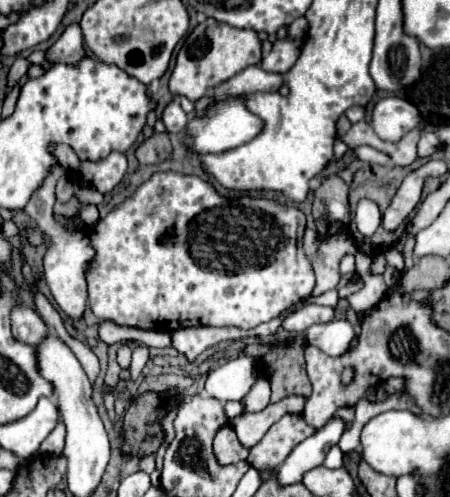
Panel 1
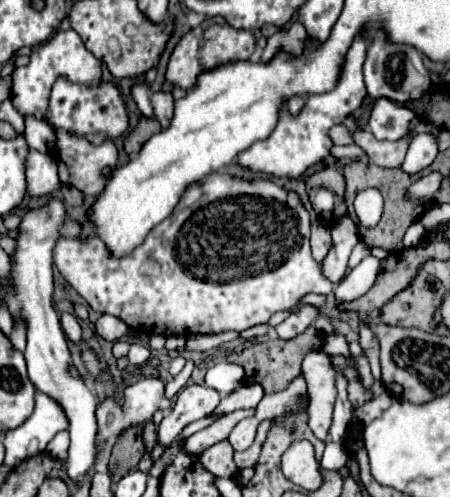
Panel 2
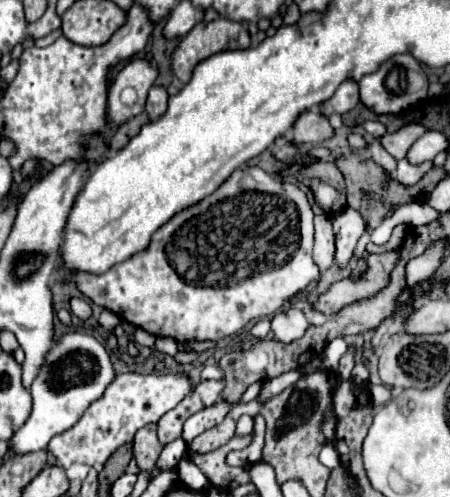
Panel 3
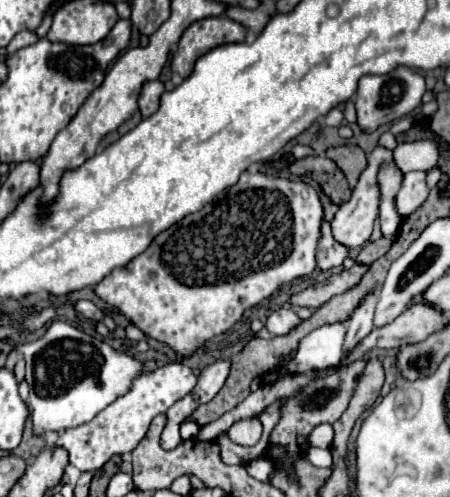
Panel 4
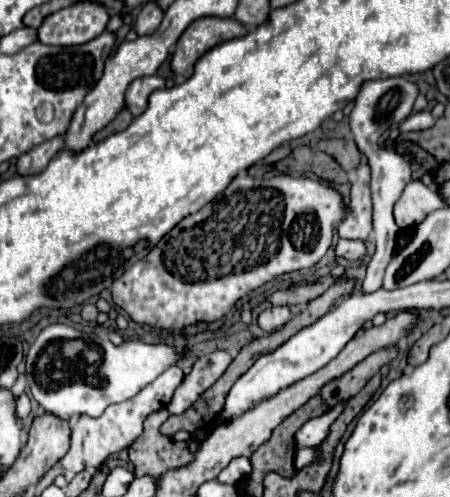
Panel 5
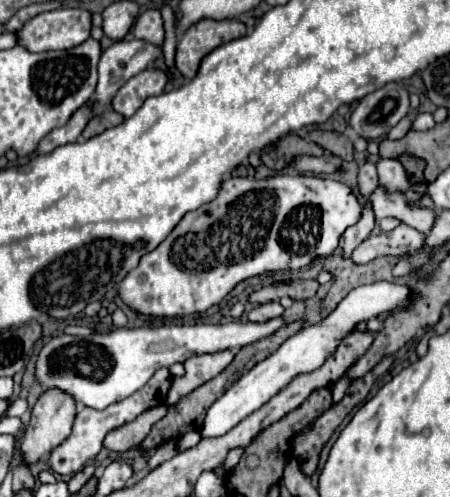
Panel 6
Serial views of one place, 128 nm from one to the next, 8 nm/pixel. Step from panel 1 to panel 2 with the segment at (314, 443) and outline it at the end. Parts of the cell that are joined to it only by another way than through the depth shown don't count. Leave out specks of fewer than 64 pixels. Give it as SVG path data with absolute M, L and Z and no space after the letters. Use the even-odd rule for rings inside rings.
M338 374L336 378L336 390L338 390L338 400L336 400L336 408L334 408L334 424L330 428L330 440L332 442L344 442L350 426L352 426L352 412L354 406L348 400L346 394L348 388L348 380L344 374Z

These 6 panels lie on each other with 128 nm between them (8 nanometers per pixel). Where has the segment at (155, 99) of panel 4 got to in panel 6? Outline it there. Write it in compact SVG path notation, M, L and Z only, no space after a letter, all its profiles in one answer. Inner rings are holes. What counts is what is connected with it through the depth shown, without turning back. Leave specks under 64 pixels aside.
M148 68L140 74L136 74L134 78L130 78L112 98L112 108L122 114L124 118L130 118L142 104L146 98L150 96L158 96L164 92L164 86L168 82L166 72L156 70L156 68Z

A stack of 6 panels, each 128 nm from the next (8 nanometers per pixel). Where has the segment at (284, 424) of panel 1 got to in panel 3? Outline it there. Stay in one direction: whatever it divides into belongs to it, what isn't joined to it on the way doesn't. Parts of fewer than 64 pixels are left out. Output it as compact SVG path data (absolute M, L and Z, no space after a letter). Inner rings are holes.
M262 416L254 418L254 442L244 448L244 450L234 450L228 454L228 464L230 466L242 466L242 468L250 468L252 464L260 462L262 458L262 448L264 448L264 432L266 432L266 422L262 420Z

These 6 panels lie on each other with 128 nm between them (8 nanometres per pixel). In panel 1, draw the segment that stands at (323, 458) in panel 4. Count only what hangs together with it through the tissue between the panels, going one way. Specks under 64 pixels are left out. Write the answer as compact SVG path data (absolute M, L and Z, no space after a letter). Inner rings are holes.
M332 446L326 454L326 460L324 460L324 466L330 466L330 468L340 468L342 466L342 450L338 446Z

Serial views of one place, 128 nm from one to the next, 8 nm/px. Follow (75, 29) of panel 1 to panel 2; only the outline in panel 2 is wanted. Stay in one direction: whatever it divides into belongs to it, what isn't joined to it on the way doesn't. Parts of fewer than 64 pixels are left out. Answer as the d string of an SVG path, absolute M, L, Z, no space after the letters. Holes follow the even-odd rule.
M60 30L52 42L46 42L32 50L30 62L22 68L16 68L12 74L12 104L20 116L34 116L38 120L46 118L48 98L56 78L68 78L74 84L94 86L102 82L102 60L84 48L84 42L72 30Z

